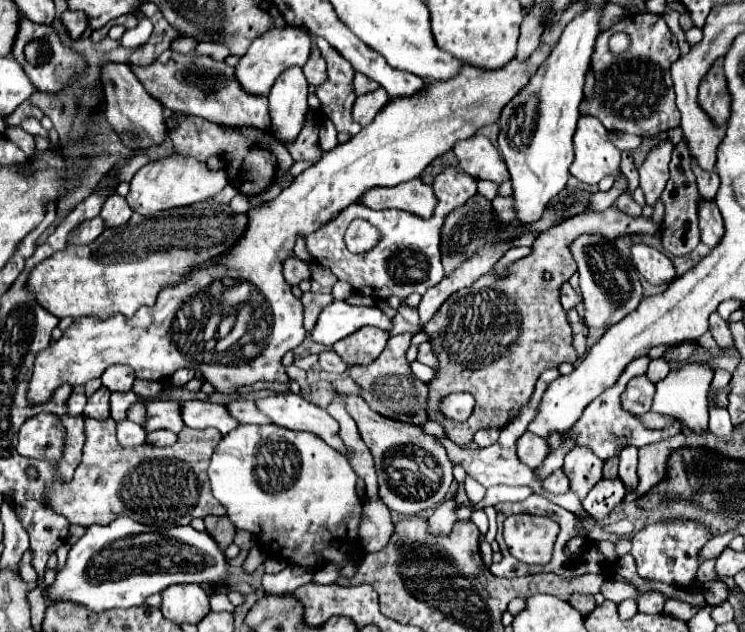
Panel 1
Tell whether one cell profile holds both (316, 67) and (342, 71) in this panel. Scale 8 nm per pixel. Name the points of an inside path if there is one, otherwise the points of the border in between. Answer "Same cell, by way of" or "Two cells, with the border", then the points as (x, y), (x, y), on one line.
Two cells, with the border (316, 39), (318, 49), (327, 63), (328, 74), (325, 83), (316, 87)

